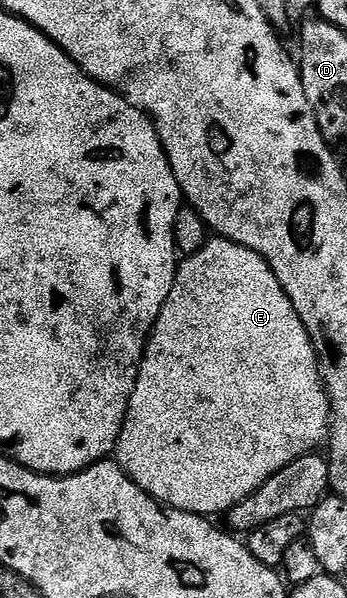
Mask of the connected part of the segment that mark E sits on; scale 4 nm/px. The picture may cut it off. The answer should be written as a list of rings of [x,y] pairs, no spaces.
[[[211,237],[206,246],[190,252],[187,259],[175,268],[173,289],[157,317],[147,339],[147,348],[139,366],[137,385],[133,389],[133,397],[129,401],[127,416],[119,434],[117,444],[117,462],[140,489],[149,493],[169,507],[176,507],[194,515],[216,517],[222,513],[230,513],[241,501],[245,501],[255,491],[272,479],[285,465],[297,461],[297,457],[310,455],[328,442],[331,426],[331,400],[323,386],[323,372],[319,370],[319,354],[315,352],[315,342],[309,337],[293,301],[285,293],[281,281],[273,273],[266,261],[253,249],[232,239]]]

